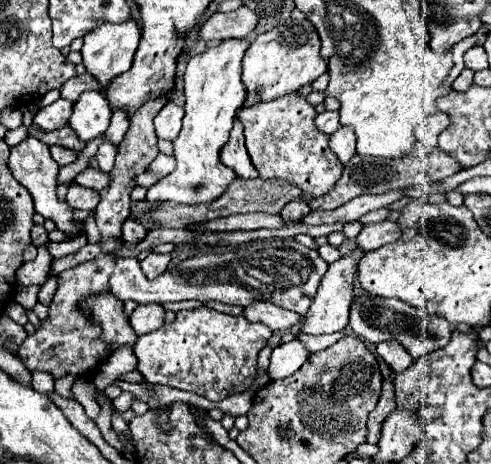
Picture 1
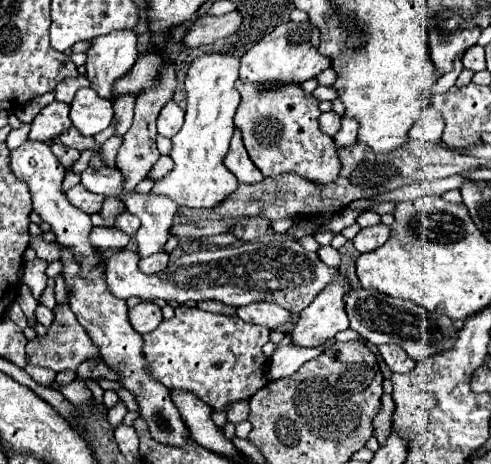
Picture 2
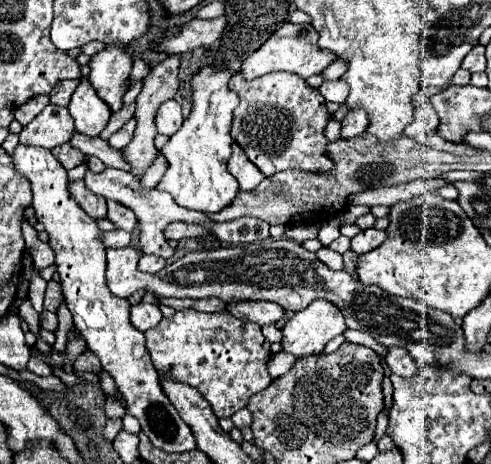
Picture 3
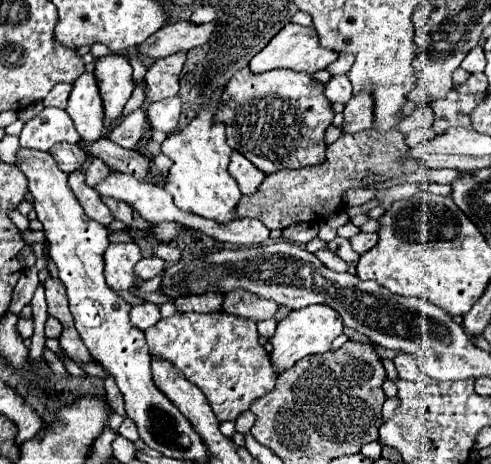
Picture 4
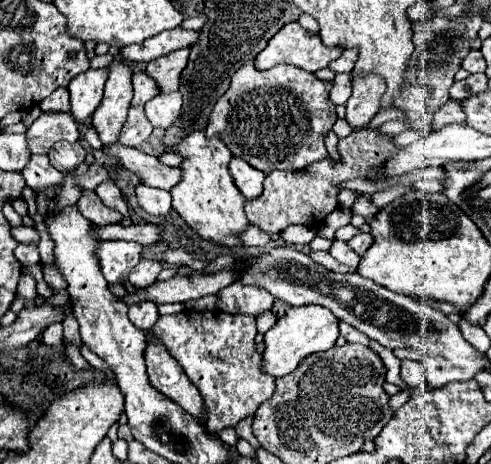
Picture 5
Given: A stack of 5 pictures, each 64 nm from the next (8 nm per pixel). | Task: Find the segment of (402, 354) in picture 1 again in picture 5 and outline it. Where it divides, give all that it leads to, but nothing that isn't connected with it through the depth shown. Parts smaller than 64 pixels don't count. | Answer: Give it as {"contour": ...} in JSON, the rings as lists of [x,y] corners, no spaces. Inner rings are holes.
{"contour":[[[402,360],[400,368],[402,368],[400,376],[402,376],[402,380],[404,380],[408,386],[426,384],[424,368],[420,368],[420,362],[416,362],[416,360]]]}

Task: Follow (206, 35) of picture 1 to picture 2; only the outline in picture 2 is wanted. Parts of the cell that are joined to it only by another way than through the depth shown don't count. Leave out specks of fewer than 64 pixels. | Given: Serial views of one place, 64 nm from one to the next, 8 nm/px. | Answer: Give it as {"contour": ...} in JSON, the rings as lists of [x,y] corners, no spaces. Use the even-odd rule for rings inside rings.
{"contour":[[[238,10],[222,14],[222,16],[202,16],[200,20],[196,20],[194,28],[184,38],[184,44],[188,48],[212,44],[220,38],[236,34],[242,28],[242,24],[244,24],[244,16]]]}

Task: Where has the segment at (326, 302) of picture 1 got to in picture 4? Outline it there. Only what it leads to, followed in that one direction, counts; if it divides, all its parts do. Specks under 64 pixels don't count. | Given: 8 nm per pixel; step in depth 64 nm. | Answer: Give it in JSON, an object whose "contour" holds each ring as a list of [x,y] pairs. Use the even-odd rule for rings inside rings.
{"contour":[[[316,304],[316,306],[306,306],[298,312],[290,312],[276,328],[274,338],[270,340],[274,350],[270,354],[272,364],[278,368],[278,372],[288,370],[294,366],[300,358],[310,356],[310,354],[322,354],[330,350],[330,342],[342,334],[342,318],[336,310],[332,310],[326,304]]]}

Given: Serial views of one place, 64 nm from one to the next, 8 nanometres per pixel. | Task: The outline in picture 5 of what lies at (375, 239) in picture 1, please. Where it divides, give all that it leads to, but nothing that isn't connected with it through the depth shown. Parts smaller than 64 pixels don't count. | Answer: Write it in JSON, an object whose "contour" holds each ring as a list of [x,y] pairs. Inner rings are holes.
{"contour":[[[356,234],[350,242],[348,242],[348,246],[354,250],[354,252],[358,252],[358,254],[364,254],[370,246],[372,246],[372,242],[374,242],[374,238],[370,236],[370,234]]]}

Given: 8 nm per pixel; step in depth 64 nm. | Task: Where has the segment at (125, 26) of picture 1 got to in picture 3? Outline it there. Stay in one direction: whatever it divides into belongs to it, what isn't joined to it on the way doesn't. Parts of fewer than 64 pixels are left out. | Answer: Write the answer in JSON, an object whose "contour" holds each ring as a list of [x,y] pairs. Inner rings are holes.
{"contour":[[[104,44],[104,48],[98,50],[88,62],[88,80],[98,96],[110,104],[112,112],[122,108],[122,96],[128,90],[132,64],[134,58],[128,52],[128,44]]]}

